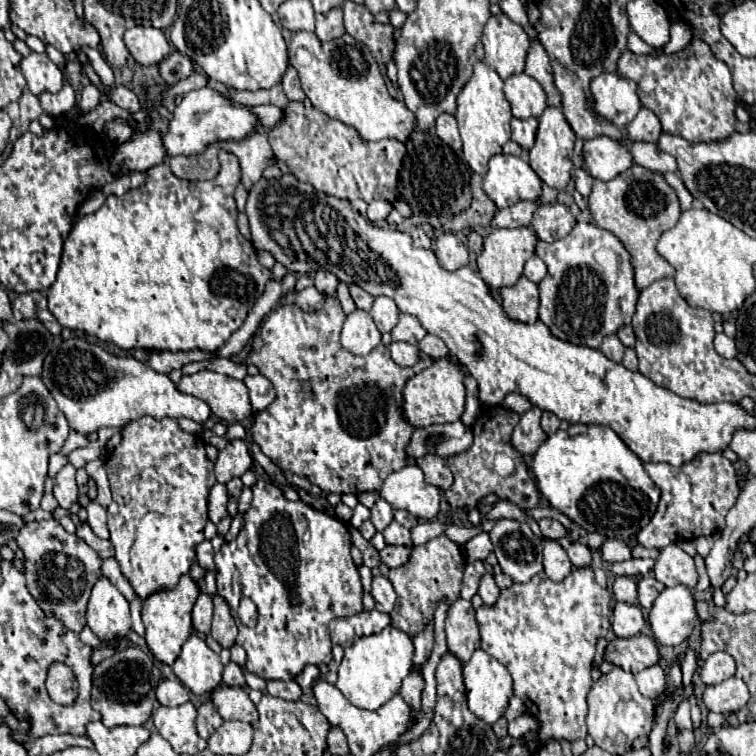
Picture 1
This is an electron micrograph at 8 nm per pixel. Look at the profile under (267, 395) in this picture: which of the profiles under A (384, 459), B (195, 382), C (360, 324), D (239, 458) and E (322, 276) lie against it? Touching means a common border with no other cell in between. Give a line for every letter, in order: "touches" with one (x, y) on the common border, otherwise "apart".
A: touches (274, 391)
B: touches (249, 396)
C: apart
D: apart
E: apart

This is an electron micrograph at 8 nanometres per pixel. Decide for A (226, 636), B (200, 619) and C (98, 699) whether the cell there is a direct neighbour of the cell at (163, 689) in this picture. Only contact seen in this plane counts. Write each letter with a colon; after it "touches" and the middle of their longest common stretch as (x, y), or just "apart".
A: apart
B: apart
C: touches (155, 692)

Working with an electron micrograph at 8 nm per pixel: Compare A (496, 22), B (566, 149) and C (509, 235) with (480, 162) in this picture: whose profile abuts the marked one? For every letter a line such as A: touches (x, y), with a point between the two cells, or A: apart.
A: touches (493, 69)
B: apart
C: apart

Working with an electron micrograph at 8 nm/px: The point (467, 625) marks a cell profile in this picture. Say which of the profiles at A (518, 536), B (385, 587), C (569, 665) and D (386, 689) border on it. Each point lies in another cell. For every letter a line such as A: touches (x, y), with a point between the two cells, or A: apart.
A: apart
B: apart
C: touches (478, 628)
D: apart

